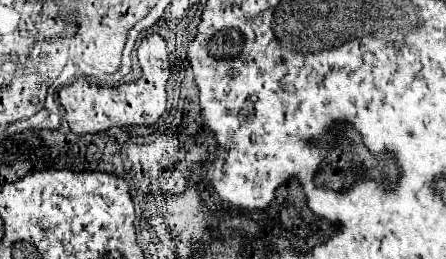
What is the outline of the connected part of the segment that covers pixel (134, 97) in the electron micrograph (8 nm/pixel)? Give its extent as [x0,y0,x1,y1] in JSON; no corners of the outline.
[60,34,171,134]

